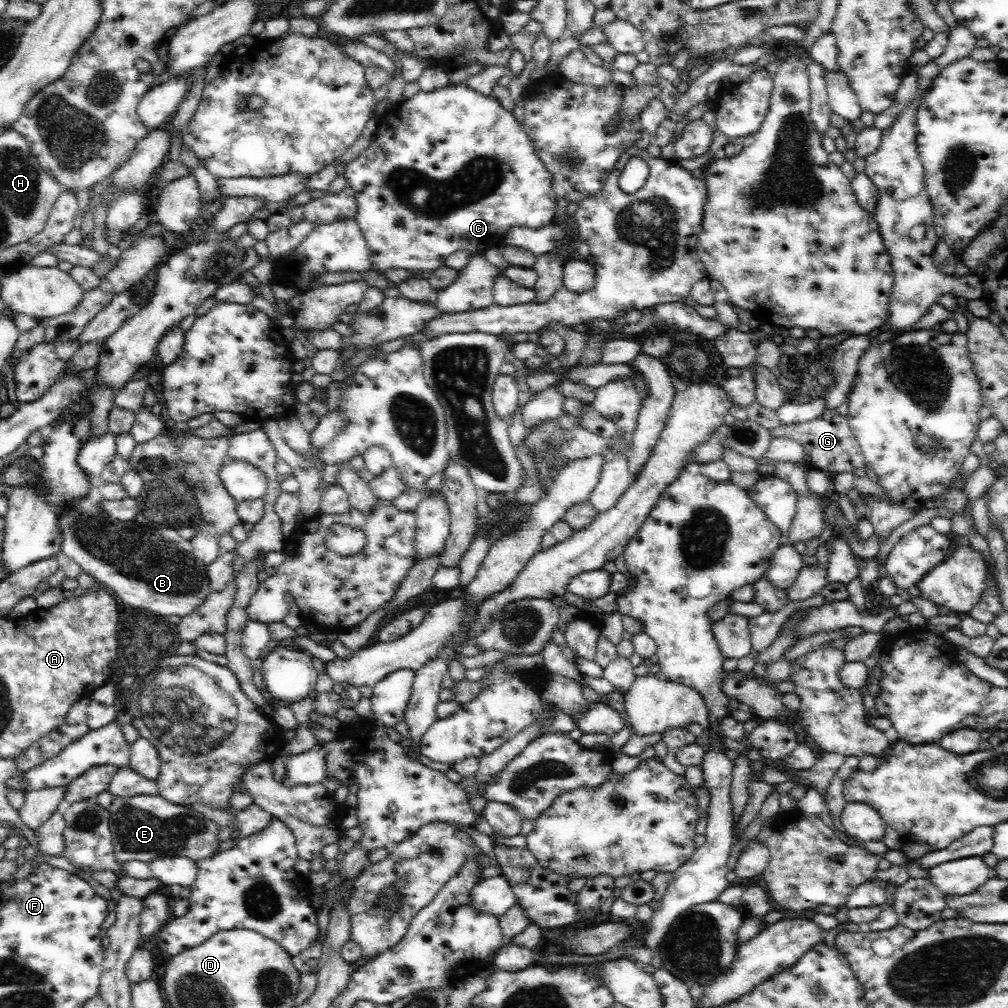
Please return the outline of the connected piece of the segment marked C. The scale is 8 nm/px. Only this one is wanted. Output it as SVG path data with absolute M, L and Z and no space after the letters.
M454 83L438 88L434 92L418 91L417 94L399 102L388 109L382 116L378 117L377 134L372 138L368 146L364 148L358 156L350 162L342 165L346 187L354 191L354 200L357 204L357 210L353 219L362 232L364 241L369 249L369 260L371 270L380 275L396 269L404 269L410 272L434 271L444 265L445 259L459 250L466 250L472 254L468 265L458 271L457 278L447 287L440 291L433 292L434 307L438 314L463 313L474 309L483 309L494 304L494 284L498 280L499 270L490 262L485 260L485 253L493 246L502 244L504 234L513 228L513 226L526 226L527 228L543 228L553 224L554 213L557 206L557 198L552 189L550 173L544 169L542 162L538 161L534 147L530 144L528 135L524 133L524 127L516 123L512 112L506 111L494 94L488 96L472 90L465 83Z

